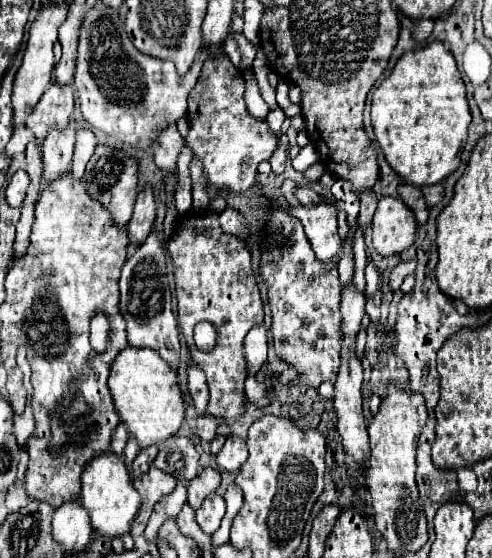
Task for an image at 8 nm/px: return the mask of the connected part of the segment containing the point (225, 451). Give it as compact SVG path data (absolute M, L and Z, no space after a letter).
M231 434L227 436L227 442L223 444L221 452L215 456L217 466L221 472L237 472L241 464L247 460L247 446L245 440Z

